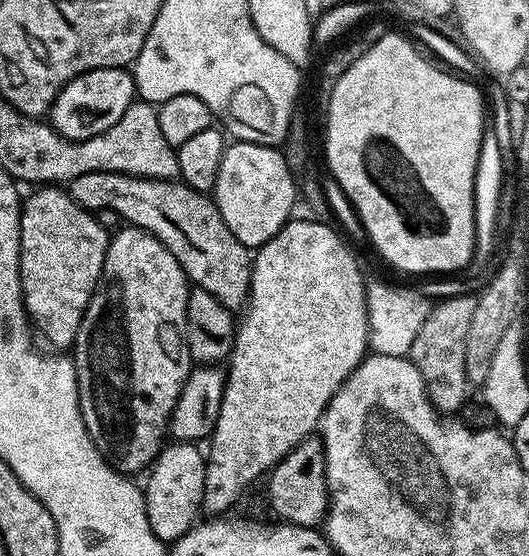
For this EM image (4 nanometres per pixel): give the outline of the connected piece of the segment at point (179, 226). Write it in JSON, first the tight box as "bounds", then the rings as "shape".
{"bounds":[68,172,252,309],"shape":[[[119,172],[80,174],[80,178],[69,181],[68,191],[71,198],[86,212],[97,214],[105,208],[116,210],[116,214],[120,214],[127,225],[151,232],[166,247],[168,254],[172,254],[172,258],[176,258],[176,262],[180,262],[187,280],[193,287],[208,290],[208,294],[212,294],[212,298],[220,301],[225,308],[245,309],[246,299],[250,296],[252,252],[251,249],[242,245],[240,238],[236,238],[236,234],[232,234],[232,230],[228,230],[228,222],[224,222],[220,210],[207,193],[192,190],[178,178],[153,180]]]}

